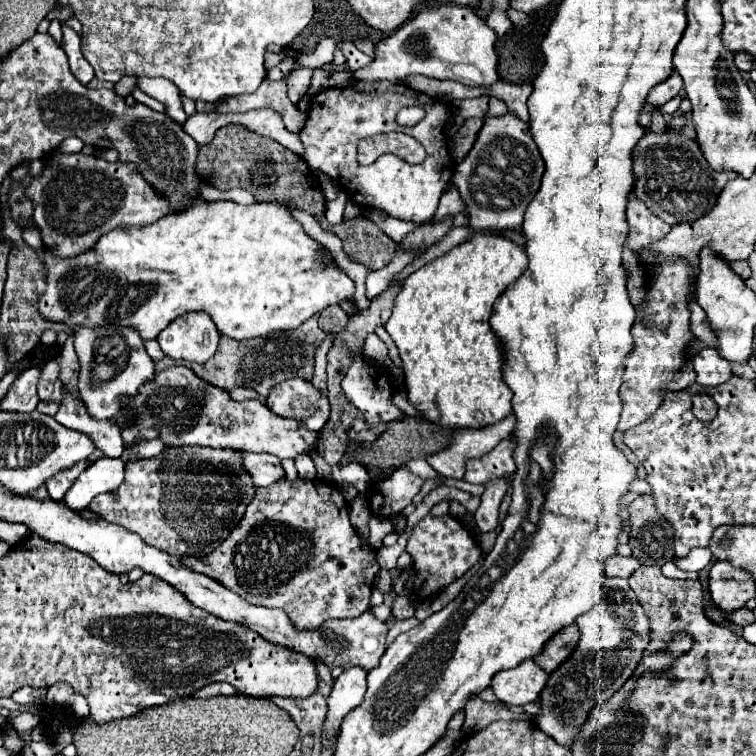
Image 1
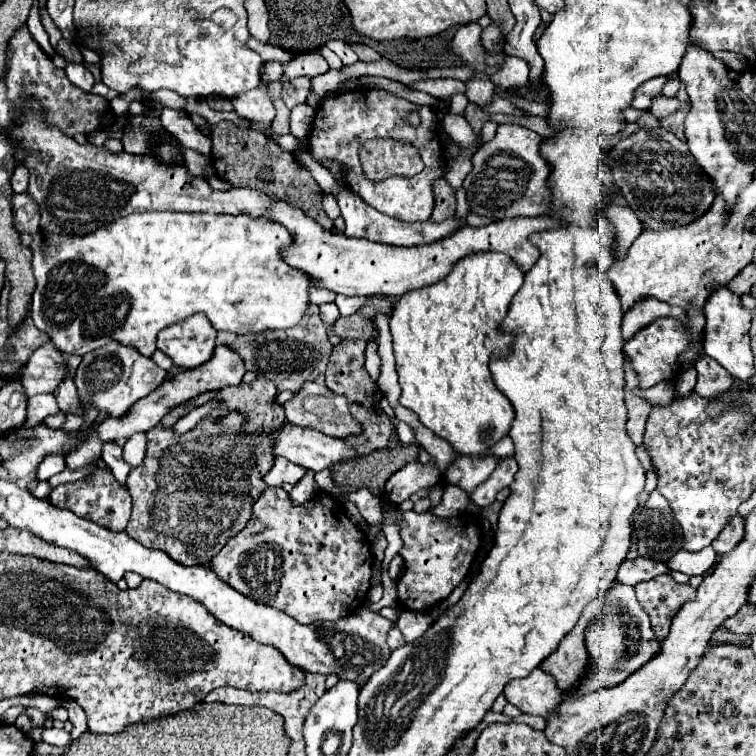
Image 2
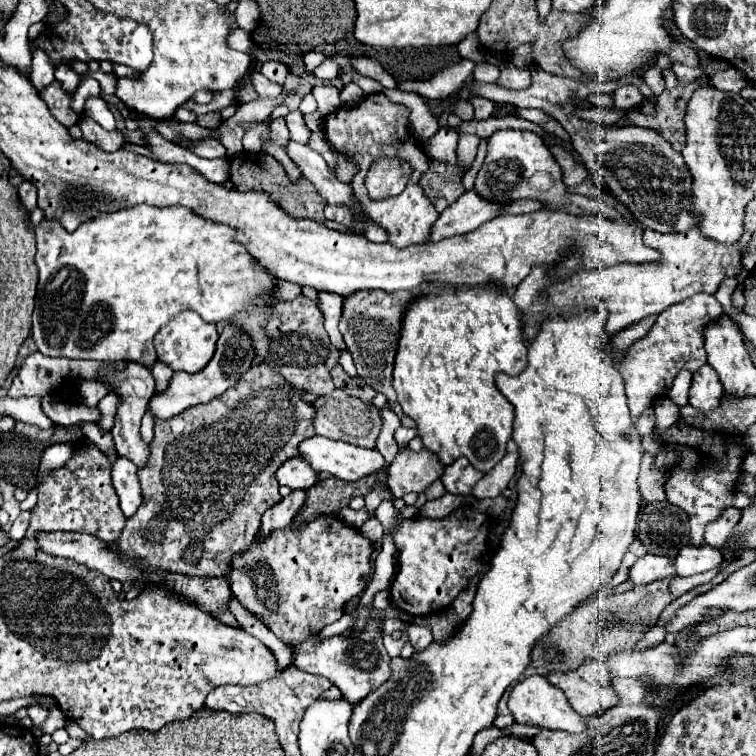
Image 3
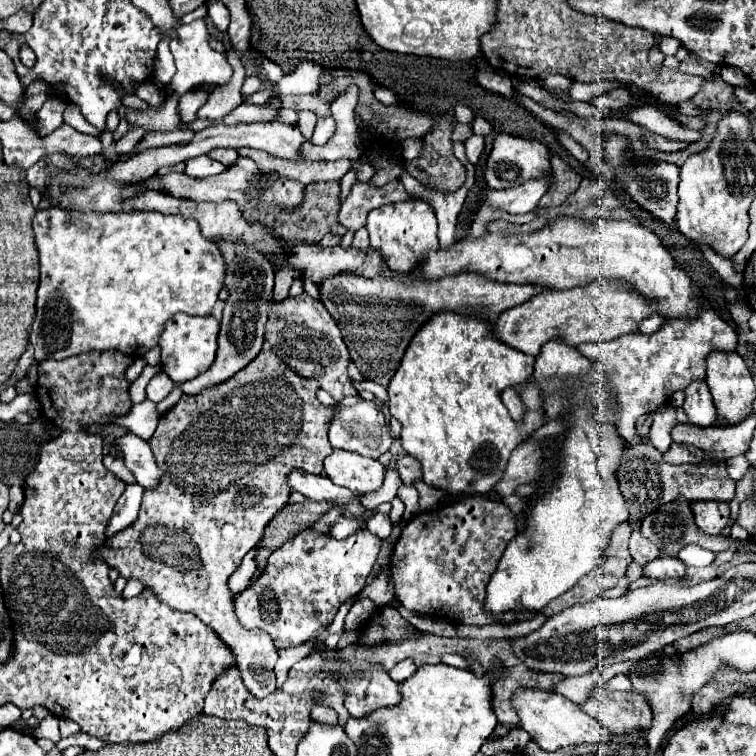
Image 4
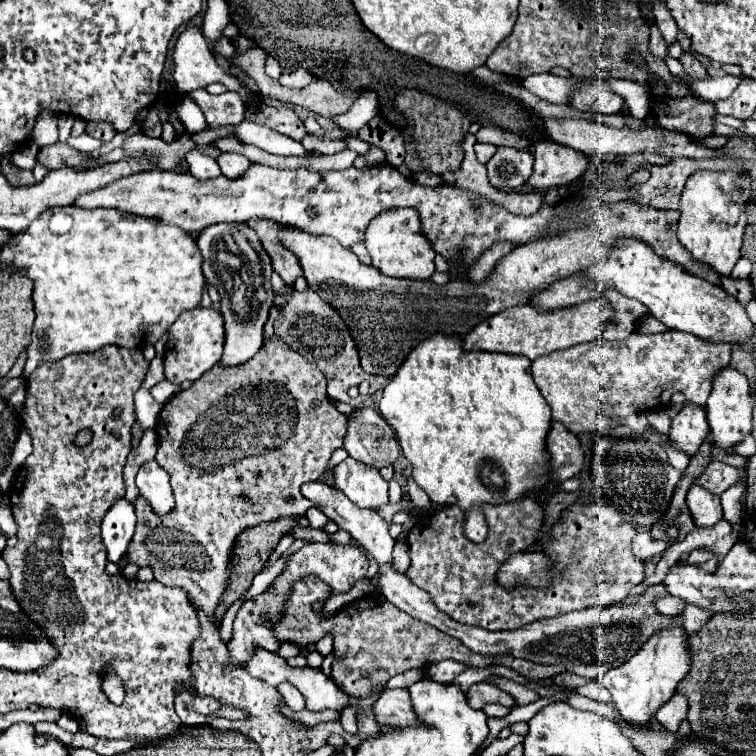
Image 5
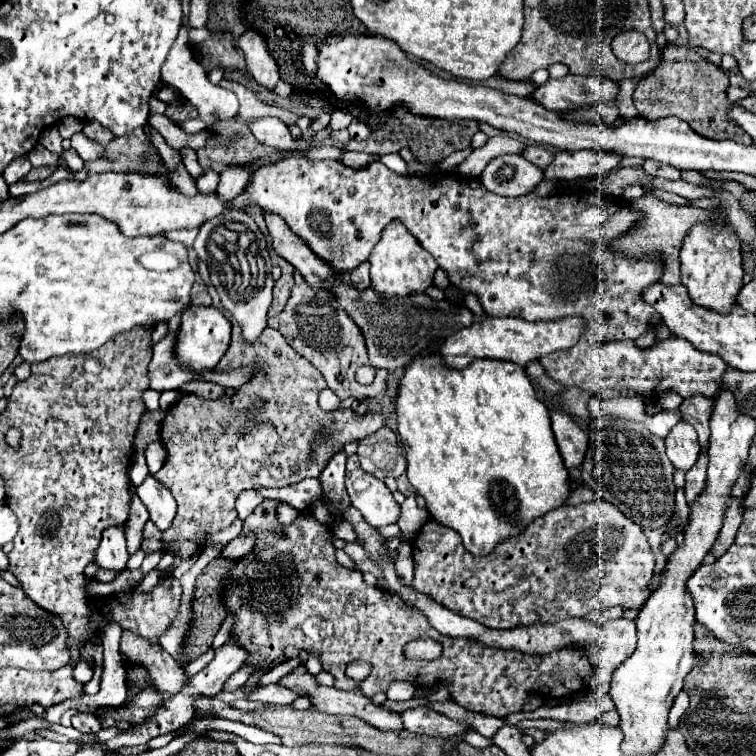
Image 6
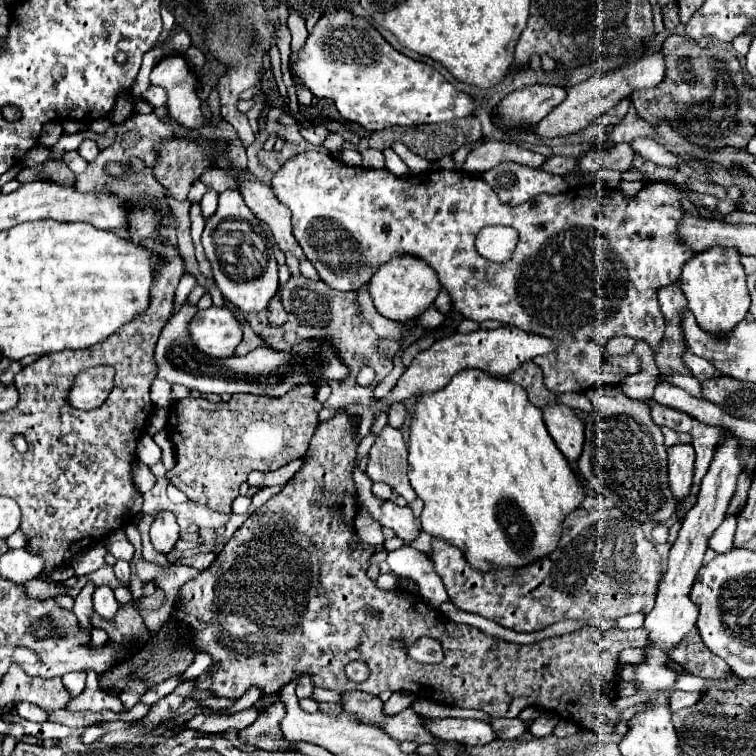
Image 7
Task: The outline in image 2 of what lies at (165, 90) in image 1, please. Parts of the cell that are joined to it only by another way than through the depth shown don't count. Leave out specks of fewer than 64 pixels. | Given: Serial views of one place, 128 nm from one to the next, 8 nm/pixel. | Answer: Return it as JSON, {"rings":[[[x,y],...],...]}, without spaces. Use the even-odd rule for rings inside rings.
{"rings":[[[164,108],[164,118],[160,118],[162,126],[166,132],[170,132],[180,144],[182,148],[190,148],[198,154],[210,156],[212,152],[212,140],[208,136],[204,136],[188,118],[188,114],[184,110],[172,110],[172,108]]]}

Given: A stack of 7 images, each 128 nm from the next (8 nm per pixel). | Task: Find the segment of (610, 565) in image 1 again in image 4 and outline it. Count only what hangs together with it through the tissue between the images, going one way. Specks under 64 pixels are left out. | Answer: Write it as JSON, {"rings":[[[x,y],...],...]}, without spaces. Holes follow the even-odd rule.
{"rings":[[[656,558],[644,566],[644,576],[654,580],[670,580],[670,578],[688,578],[688,566],[678,558]]]}

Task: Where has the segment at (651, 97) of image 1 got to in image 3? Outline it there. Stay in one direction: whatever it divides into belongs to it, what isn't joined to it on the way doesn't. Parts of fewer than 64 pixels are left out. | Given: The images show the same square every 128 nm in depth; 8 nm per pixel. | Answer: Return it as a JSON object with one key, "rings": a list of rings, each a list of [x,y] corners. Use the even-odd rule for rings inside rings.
{"rings":[[[622,86],[612,94],[612,98],[614,98],[614,108],[622,112],[630,112],[644,102],[644,96],[636,86]]]}

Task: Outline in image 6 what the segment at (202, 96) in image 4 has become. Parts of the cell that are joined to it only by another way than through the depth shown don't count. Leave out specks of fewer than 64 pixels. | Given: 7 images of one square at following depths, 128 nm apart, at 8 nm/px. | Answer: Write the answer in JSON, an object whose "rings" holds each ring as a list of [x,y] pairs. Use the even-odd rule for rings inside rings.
{"rings":[[[206,172],[206,174],[202,174],[198,178],[196,186],[198,186],[198,192],[204,194],[204,196],[206,194],[214,194],[216,192],[216,186],[218,186],[218,176],[214,172]]]}

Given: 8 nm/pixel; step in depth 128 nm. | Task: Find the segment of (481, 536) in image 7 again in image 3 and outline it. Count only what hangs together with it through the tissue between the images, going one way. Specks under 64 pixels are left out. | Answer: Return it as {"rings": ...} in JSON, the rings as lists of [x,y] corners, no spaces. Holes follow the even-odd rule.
{"rings":[[[450,286],[450,290],[442,290],[438,296],[432,294],[432,296],[422,296],[420,300],[414,300],[412,306],[408,308],[408,312],[404,316],[404,322],[402,322],[402,336],[400,336],[400,342],[398,342],[398,354],[396,354],[396,362],[394,362],[394,390],[398,394],[398,404],[402,406],[402,412],[416,422],[416,434],[422,440],[422,446],[426,450],[430,450],[432,454],[436,454],[438,462],[442,462],[444,466],[448,466],[456,458],[464,456],[464,458],[468,458],[468,462],[472,462],[472,466],[476,470],[486,474],[506,454],[506,442],[512,436],[514,408],[512,408],[512,404],[508,404],[508,400],[494,386],[494,376],[498,372],[504,372],[508,376],[516,376],[528,366],[528,348],[522,340],[522,328],[520,326],[522,326],[520,324],[520,314],[518,314],[518,308],[514,304],[512,292],[492,288],[492,286]]]}

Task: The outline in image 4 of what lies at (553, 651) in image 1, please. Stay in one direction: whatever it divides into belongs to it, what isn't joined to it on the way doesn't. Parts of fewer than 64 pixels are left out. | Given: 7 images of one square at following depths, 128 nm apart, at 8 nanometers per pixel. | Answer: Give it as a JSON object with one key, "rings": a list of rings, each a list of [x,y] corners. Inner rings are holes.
{"rings":[[[592,692],[590,700],[580,708],[598,718],[610,732],[620,736],[632,732],[634,728],[648,732],[652,724],[652,710],[644,696],[638,696],[636,692],[610,692],[600,700]]]}

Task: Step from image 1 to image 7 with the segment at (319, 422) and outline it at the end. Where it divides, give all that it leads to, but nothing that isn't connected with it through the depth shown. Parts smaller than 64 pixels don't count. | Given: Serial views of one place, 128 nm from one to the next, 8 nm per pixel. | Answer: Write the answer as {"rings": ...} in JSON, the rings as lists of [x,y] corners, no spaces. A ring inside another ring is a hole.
{"rings":[[[386,426],[370,448],[370,462],[366,474],[372,482],[386,482],[396,494],[404,496],[408,502],[416,498],[408,482],[408,448],[398,428]]]}

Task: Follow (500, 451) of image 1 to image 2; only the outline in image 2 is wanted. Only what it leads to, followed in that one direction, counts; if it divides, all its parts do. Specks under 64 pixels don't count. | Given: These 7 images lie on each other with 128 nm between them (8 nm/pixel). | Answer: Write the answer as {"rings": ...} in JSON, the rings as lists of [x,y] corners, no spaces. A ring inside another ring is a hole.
{"rings":[[[458,456],[458,460],[450,462],[448,470],[444,470],[442,480],[446,484],[456,484],[468,494],[488,480],[492,470],[496,468],[498,458],[496,456],[486,456],[486,458],[474,458],[474,456]]]}

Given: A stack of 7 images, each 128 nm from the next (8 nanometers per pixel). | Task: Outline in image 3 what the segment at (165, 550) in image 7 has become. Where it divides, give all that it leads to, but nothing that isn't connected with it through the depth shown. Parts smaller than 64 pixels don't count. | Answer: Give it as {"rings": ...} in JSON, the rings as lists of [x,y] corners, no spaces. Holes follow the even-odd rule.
{"rings":[[[128,362],[128,368],[122,370],[122,372],[114,372],[112,364],[106,364],[106,368],[102,370],[102,374],[100,374],[98,380],[114,384],[114,392],[118,392],[122,396],[122,404],[120,404],[118,414],[116,414],[116,424],[112,428],[116,452],[118,452],[118,456],[128,458],[138,468],[142,468],[148,462],[150,448],[140,438],[140,420],[142,420],[142,416],[144,416],[144,412],[148,408],[148,400],[154,396],[154,378],[152,378],[152,372],[146,370],[142,364],[134,364],[134,362]]]}

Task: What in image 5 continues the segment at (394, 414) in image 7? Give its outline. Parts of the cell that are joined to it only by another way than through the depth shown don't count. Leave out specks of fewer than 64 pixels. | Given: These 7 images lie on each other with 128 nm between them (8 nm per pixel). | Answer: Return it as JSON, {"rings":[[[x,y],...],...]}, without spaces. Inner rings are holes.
{"rings":[[[276,336],[266,338],[264,344],[262,344],[262,348],[260,348],[260,352],[252,360],[248,360],[244,364],[238,364],[234,368],[224,368],[224,366],[216,364],[200,380],[196,380],[188,390],[182,390],[174,398],[170,398],[164,404],[162,412],[160,412],[158,426],[156,426],[156,432],[158,432],[158,454],[156,454],[156,462],[158,462],[158,466],[162,466],[170,474],[170,484],[174,486],[175,508],[168,516],[158,516],[158,514],[154,514],[150,510],[148,502],[138,496],[138,500],[136,500],[138,524],[136,524],[134,538],[132,538],[130,546],[128,546],[128,560],[134,562],[134,564],[138,564],[138,566],[152,566],[154,568],[154,578],[158,582],[162,582],[166,586],[184,588],[190,598],[196,598],[198,606],[214,622],[216,620],[216,616],[214,616],[216,604],[218,604],[220,596],[224,594],[226,584],[228,584],[228,578],[232,574],[230,558],[232,558],[232,548],[234,548],[234,542],[236,542],[238,534],[244,532],[250,526],[256,526],[256,524],[262,524],[262,522],[270,522],[270,520],[276,520],[280,516],[304,516],[308,508],[312,508],[312,506],[314,508],[320,508],[318,504],[312,504],[310,500],[304,500],[304,496],[300,494],[300,486],[302,486],[302,482],[318,480],[324,474],[324,470],[328,468],[328,462],[330,462],[332,452],[344,446],[346,426],[348,426],[348,416],[342,414],[342,412],[338,412],[328,402],[324,374],[316,368],[316,364],[304,360],[298,352],[294,352],[292,348],[288,348],[288,344],[284,344],[284,340],[278,340]]]}

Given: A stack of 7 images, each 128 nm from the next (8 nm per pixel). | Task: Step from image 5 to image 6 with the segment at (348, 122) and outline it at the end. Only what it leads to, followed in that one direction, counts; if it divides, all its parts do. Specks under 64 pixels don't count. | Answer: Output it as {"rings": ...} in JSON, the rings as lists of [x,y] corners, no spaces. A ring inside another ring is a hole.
{"rings":[[[267,117],[262,119],[253,119],[248,121],[248,128],[256,136],[258,142],[266,146],[275,148],[278,151],[299,149],[305,150],[313,143],[319,143],[320,140],[330,136],[330,128],[324,132],[318,132],[309,140],[295,140],[292,138],[287,126],[278,118]]]}

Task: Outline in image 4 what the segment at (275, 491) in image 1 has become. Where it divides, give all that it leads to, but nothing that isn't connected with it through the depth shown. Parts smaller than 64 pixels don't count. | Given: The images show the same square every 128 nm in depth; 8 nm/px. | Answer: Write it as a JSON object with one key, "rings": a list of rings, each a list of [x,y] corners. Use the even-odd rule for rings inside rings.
{"rings":[[[310,528],[300,532],[270,554],[268,566],[256,578],[254,586],[234,600],[240,624],[248,630],[260,628],[268,632],[276,648],[302,644],[316,630],[328,628],[340,604],[366,586],[380,546],[380,538],[362,528],[346,540],[334,540]]]}

